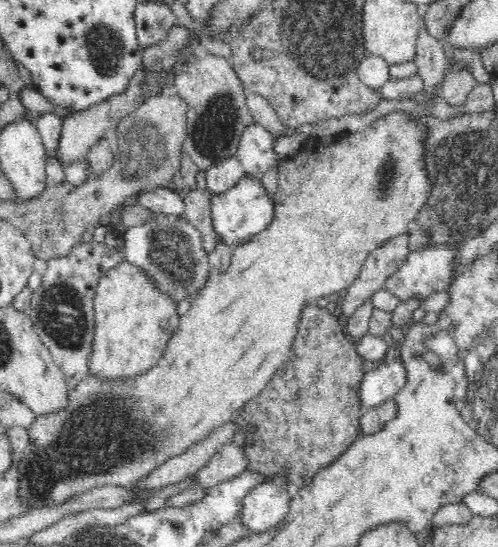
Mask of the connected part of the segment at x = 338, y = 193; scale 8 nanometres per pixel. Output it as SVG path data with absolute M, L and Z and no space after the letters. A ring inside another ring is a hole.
M403 112L387 113L384 118L373 121L368 128L360 132L344 136L326 145L323 142L315 144L315 150L309 150L309 144L300 152L291 157L293 160L283 162L279 166L278 190L274 197L274 217L271 224L262 231L251 237L245 244L232 246L231 264L225 272L213 272L207 274L203 284L193 296L190 307L181 316L178 327L169 339L163 356L160 356L155 364L148 370L143 370L134 376L107 377L98 376L97 373L89 373L75 387L69 388L68 404L63 409L53 413L40 413L36 420L29 426L29 442L24 449L19 464L20 487L18 493L26 500L31 508L45 504L46 502L65 502L73 494L85 493L102 485L127 486L139 482L139 478L148 476L155 468L159 468L175 456L187 452L192 444L198 443L211 436L215 428L223 427L223 424L233 421L233 414L254 397L257 397L272 379L280 366L289 358L294 338L298 333L303 309L316 303L317 298L329 296L340 290L347 290L357 278L363 268L367 257L376 248L379 248L385 240L405 234L409 228L409 222L416 218L423 205L433 194L434 185L430 183L430 175L426 169L426 138L430 135L430 125L427 123L427 115L409 116Z

